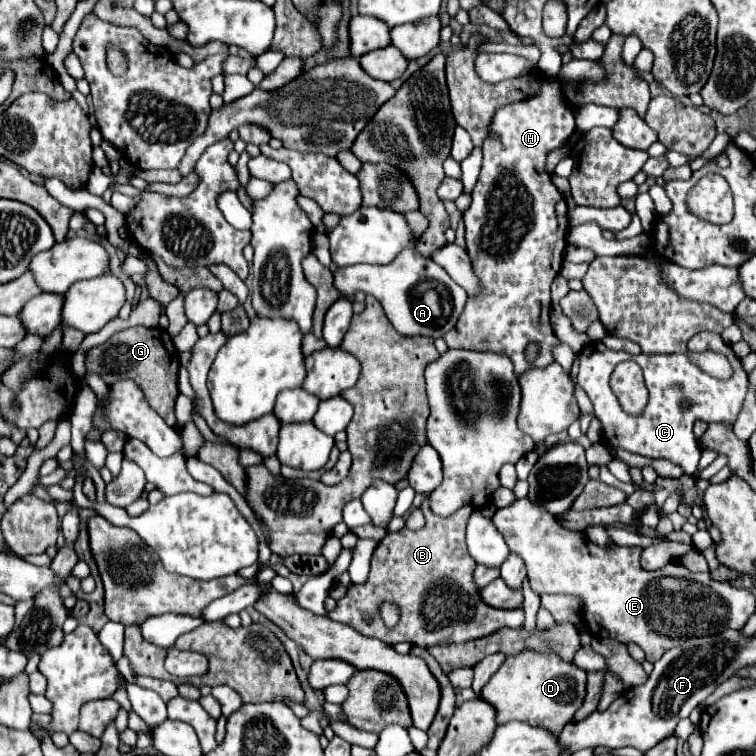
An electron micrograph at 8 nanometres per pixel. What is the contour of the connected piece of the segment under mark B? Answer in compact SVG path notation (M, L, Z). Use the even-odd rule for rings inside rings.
M424 493L420 509L426 517L426 525L420 531L402 529L398 533L386 533L372 555L366 583L350 585L328 617L388 645L396 645L400 641L420 647L466 643L470 639L492 635L504 627L520 629L524 625L524 611L502 611L488 607L480 599L480 591L472 581L476 563L466 551L464 535L468 515L472 515L474 507L460 507L456 515L448 515L448 519L444 519L440 515L432 515L430 493ZM382 601L394 601L400 605L402 617L394 629L386 629L378 619L378 605Z

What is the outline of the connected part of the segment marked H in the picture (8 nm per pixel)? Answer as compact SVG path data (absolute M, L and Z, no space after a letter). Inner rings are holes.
M546 79L540 87L540 93L532 99L510 103L500 107L492 119L494 131L500 133L498 141L484 141L484 165L478 177L476 187L472 189L472 203L464 211L466 225L466 251L472 261L474 275L478 277L480 291L468 297L466 307L452 331L444 335L448 347L454 349L472 349L472 351L496 351L508 355L514 363L514 375L520 377L532 367L548 367L554 363L552 351L560 343L556 339L548 313L550 313L550 285L562 267L562 253L566 249L566 231L568 231L568 207L564 197L556 191L550 181L550 175L544 169L546 155L552 149L564 147L570 135L574 133L574 117L570 105L560 93L560 85L554 79ZM530 341L540 343L540 357L534 363L528 363L524 349Z

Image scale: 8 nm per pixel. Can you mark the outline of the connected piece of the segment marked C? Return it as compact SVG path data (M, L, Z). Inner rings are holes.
M706 331L706 333L694 335L688 341L688 351L690 353L714 351L714 353L724 355L732 363L732 371L734 371L732 377L716 379L716 377L704 373L698 365L692 363L688 353L684 353L684 355L676 355L676 353L672 353L672 355L644 355L644 353L630 355L624 351L610 351L608 347L602 345L602 341L594 341L588 347L584 347L578 355L578 359L580 359L578 381L594 405L594 413L602 423L602 435L608 445L612 445L616 449L626 449L630 453L644 455L644 457L652 457L652 459L668 459L684 469L686 475L692 475L698 469L698 461L700 461L700 445L693 433L694 422L702 419L706 423L726 423L726 425L734 427L736 415L742 411L744 397L748 393L748 375L742 369L742 363L734 355L730 345L726 345L722 341L722 337L716 333ZM628 359L634 359L642 367L644 381L650 391L650 401L646 405L646 413L642 413L638 417L626 415L620 409L618 399L614 397L614 393L610 391L610 385L608 385L608 379L610 379L614 367ZM685 401L690 402L687 407L682 404Z

